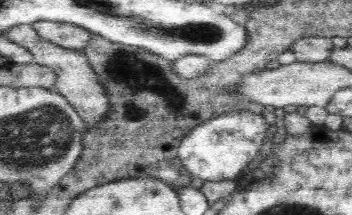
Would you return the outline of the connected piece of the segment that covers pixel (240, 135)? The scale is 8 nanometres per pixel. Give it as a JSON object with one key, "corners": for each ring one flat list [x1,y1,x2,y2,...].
{"corners":[[240,110,225,113,197,125,177,146,177,156,190,176,203,181,239,179,247,166,259,155,260,147,268,137,269,124,262,115]]}

